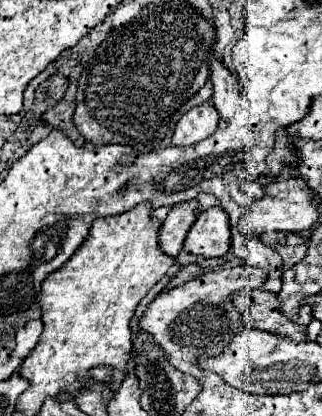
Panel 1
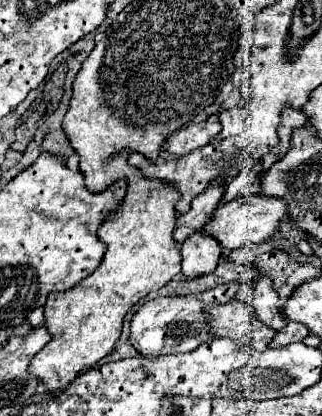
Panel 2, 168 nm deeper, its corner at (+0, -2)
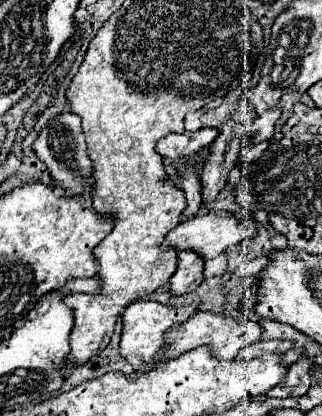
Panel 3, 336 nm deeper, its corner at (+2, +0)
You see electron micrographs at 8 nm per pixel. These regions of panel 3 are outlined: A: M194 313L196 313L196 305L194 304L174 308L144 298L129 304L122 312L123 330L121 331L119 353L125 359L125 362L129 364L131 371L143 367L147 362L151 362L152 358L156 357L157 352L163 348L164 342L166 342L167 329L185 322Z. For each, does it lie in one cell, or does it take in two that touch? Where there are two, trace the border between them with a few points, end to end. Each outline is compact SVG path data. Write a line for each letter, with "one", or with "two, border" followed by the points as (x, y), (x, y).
A: one

